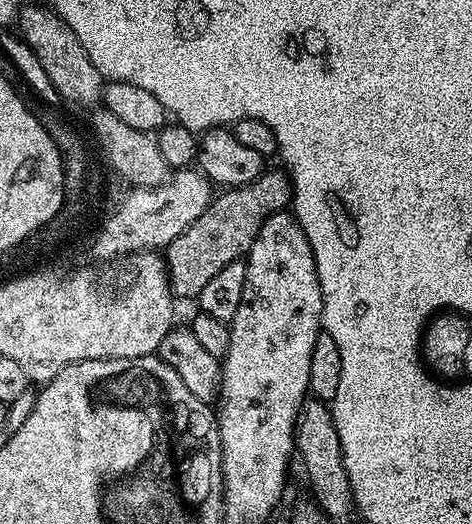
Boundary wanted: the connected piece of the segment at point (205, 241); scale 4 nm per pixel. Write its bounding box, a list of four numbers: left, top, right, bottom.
[164,169,292,297]

